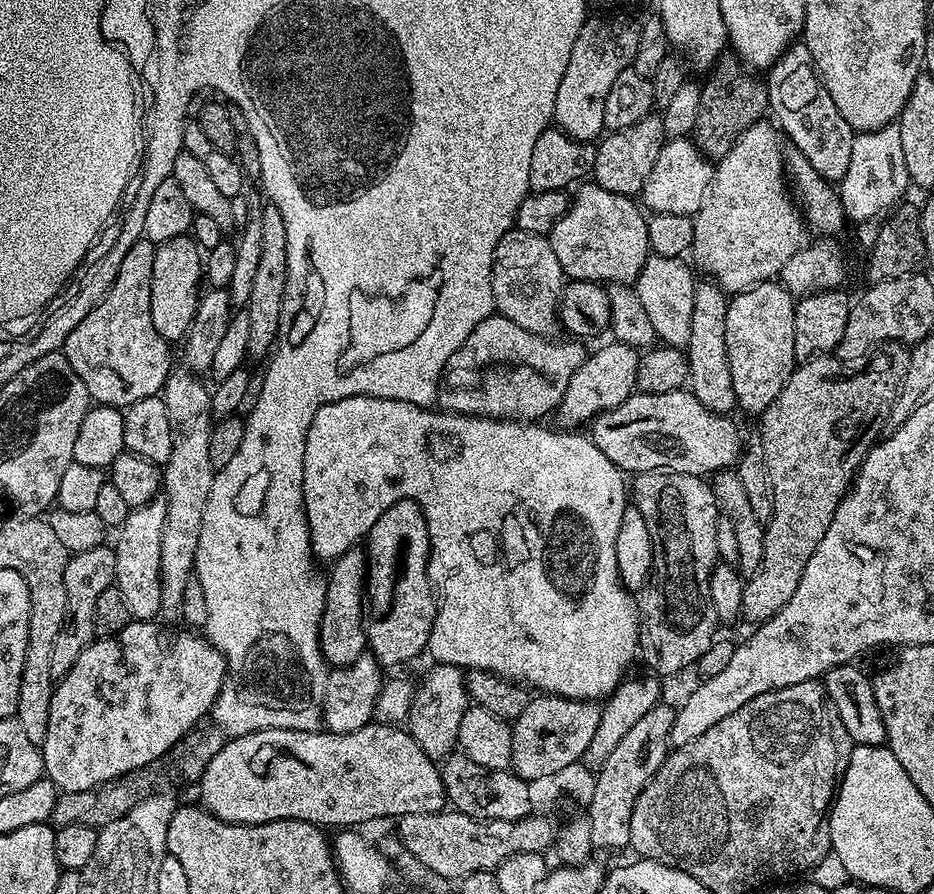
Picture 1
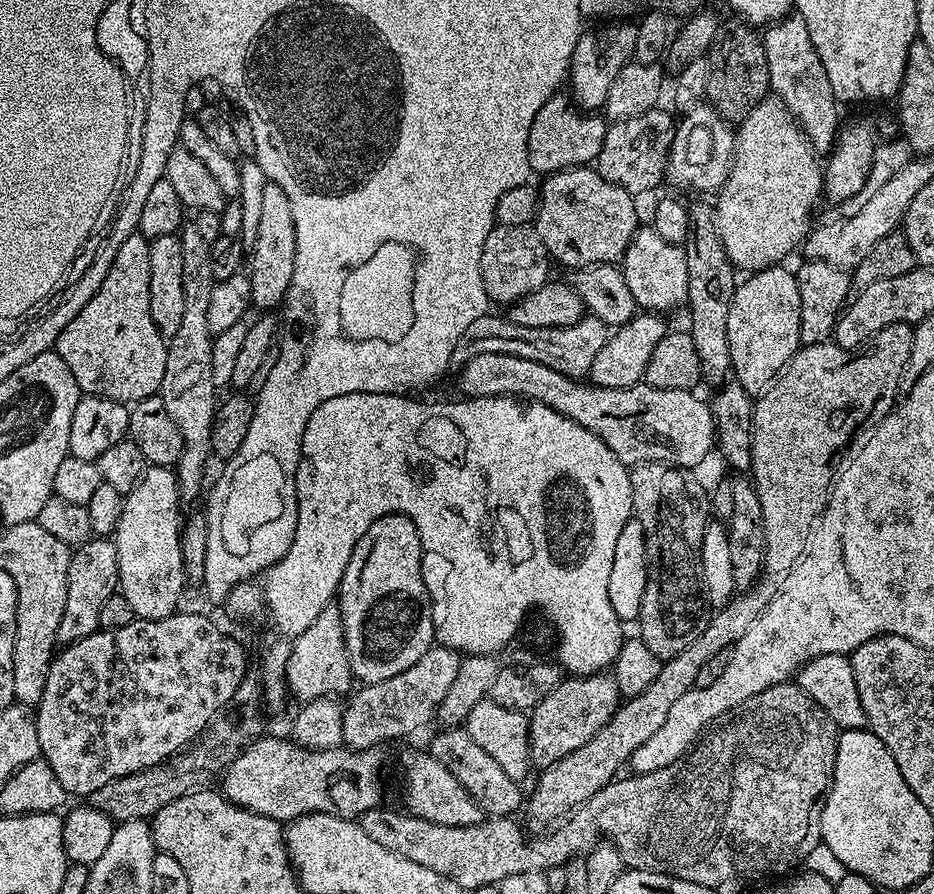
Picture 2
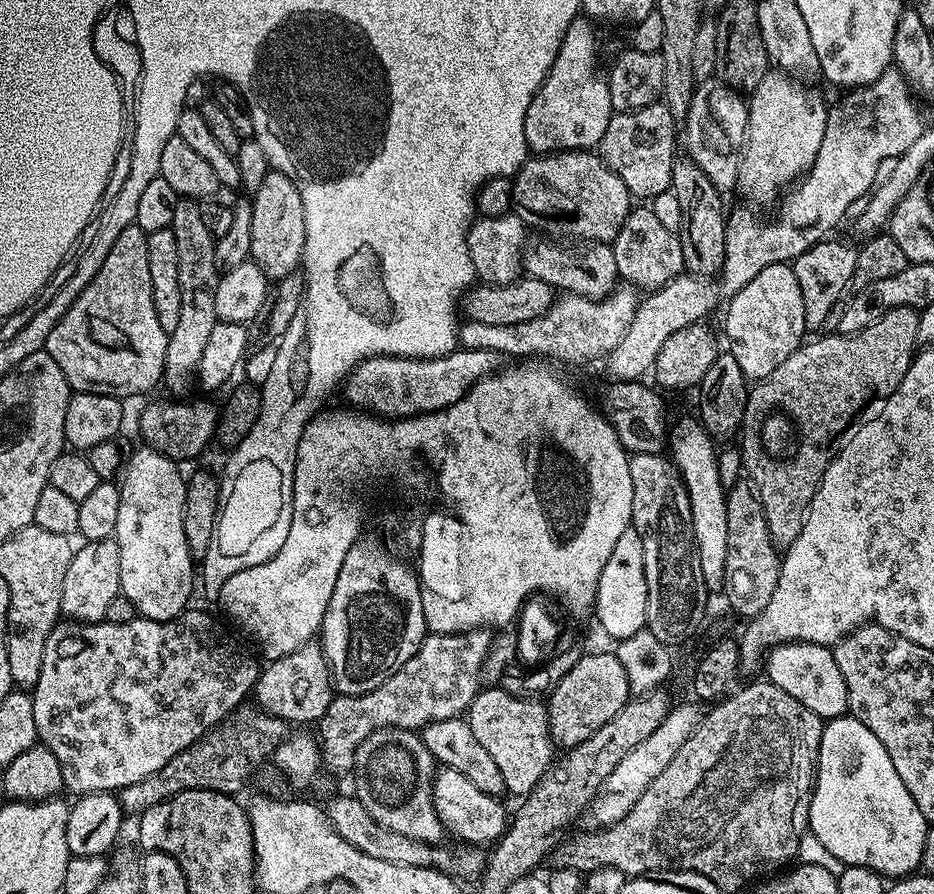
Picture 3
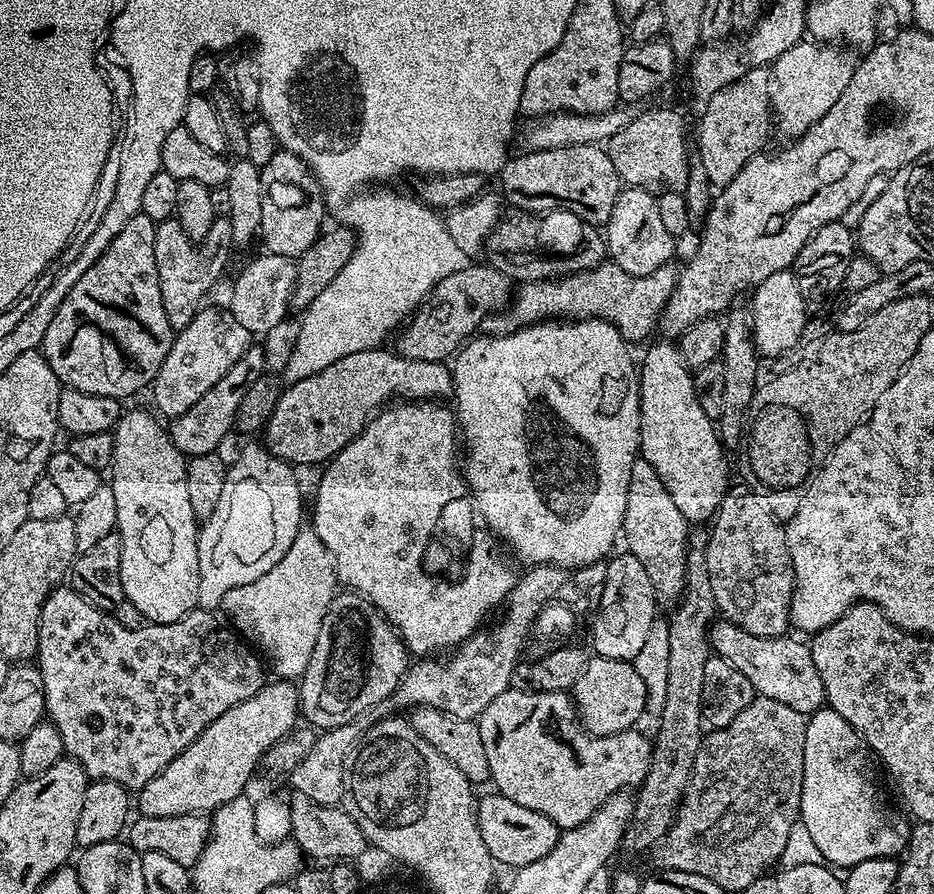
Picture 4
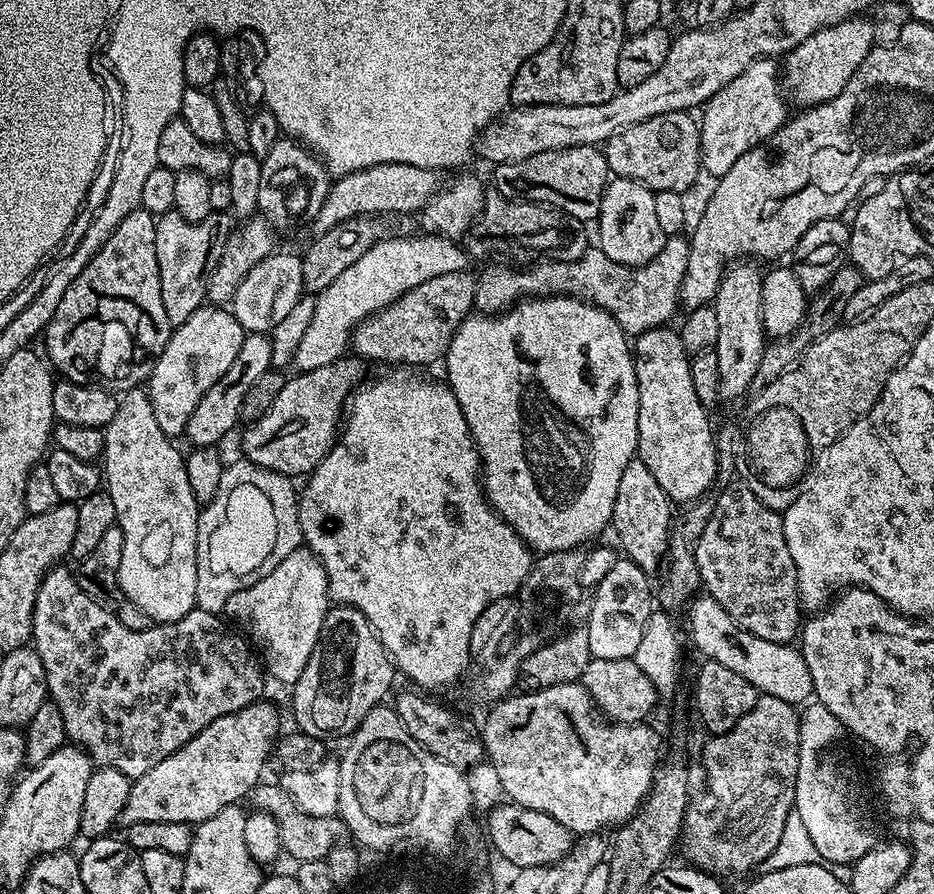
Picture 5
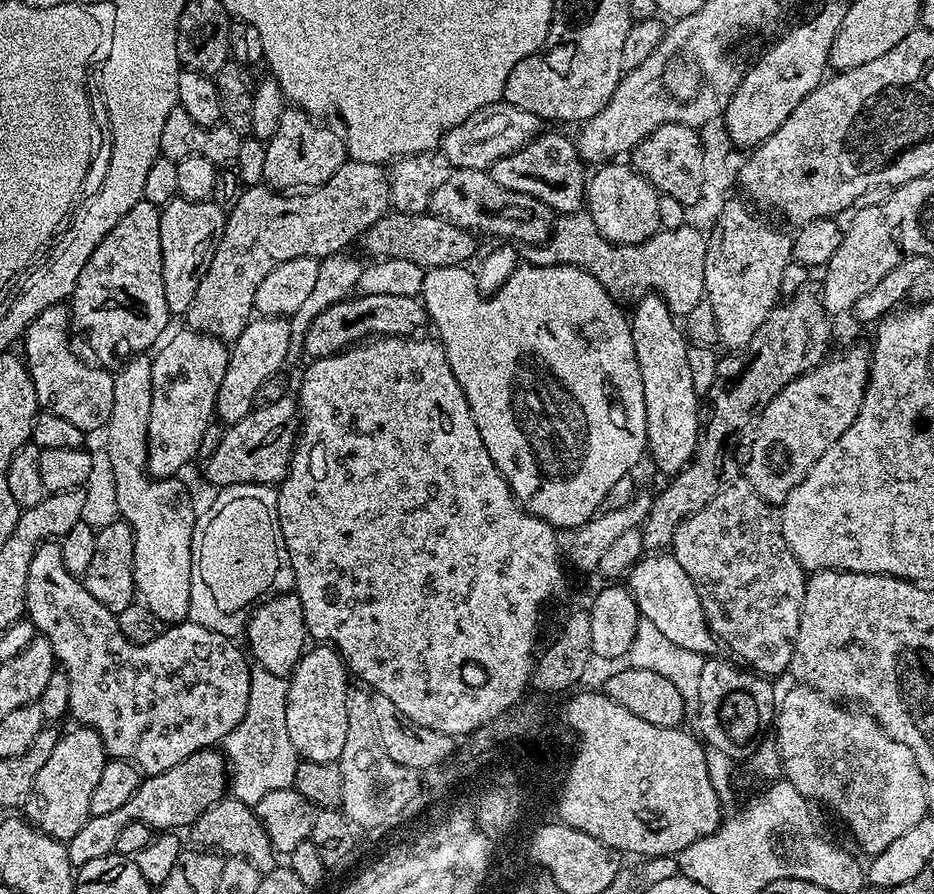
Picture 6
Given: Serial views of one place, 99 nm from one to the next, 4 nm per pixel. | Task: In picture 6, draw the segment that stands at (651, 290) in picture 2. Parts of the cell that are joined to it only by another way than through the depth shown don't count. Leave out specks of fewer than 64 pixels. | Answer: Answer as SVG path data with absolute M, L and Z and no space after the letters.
M604 162L586 180L586 210L592 216L594 226L612 244L641 244L661 231L658 218L657 192L647 178L639 176L627 163Z

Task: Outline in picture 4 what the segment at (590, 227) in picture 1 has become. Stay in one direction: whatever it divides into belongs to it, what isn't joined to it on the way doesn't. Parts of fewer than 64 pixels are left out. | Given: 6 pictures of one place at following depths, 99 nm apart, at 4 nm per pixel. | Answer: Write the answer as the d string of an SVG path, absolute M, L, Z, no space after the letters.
M571 144L569 148L542 148L525 151L525 156L513 155L498 173L499 191L503 199L528 214L547 214L553 210L573 212L578 218L593 226L607 225L614 210L614 202L620 197L622 181L610 162L607 151L596 144Z

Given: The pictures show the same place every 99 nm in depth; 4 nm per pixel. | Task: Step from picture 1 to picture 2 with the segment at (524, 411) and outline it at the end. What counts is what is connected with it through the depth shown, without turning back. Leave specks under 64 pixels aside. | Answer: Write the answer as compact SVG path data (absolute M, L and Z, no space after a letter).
M486 314L470 322L466 334L462 334L462 338L458 338L458 346L454 346L451 359L453 365L463 365L464 361L478 354L505 352L515 356L529 356L534 362L542 362L542 366L550 366L550 370L556 370L566 376L584 378L591 373L594 358L598 358L598 350L606 346L610 335L608 325L591 314L585 315L584 319L576 324L561 328L518 326L503 315L492 315Z

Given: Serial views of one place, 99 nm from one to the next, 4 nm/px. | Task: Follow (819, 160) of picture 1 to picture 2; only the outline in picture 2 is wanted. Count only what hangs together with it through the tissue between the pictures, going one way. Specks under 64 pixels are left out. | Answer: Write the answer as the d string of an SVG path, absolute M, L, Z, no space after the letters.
M795 14L783 16L775 24L769 24L763 29L762 39L771 91L789 114L796 117L804 136L812 144L812 149L817 154L831 152L842 119L836 113L838 101L830 86L830 78L826 78L822 58L818 58L818 50L814 50L814 42L810 42L810 30L806 30L806 22Z

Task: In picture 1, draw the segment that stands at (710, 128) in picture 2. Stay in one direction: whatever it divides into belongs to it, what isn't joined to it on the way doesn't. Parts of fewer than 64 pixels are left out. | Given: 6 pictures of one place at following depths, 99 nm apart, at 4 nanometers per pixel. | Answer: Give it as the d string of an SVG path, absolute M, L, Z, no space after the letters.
M672 138L662 146L654 170L646 178L642 193L642 204L649 213L682 214L695 217L696 211L708 196L708 187L714 175L713 161L700 153L700 149L688 138Z

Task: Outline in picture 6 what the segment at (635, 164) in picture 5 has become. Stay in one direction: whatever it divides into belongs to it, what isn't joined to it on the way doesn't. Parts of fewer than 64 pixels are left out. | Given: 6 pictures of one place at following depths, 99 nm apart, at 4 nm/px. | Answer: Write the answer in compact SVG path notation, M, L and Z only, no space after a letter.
M662 124L641 137L630 152L631 167L656 187L657 192L678 198L684 205L694 202L702 190L705 145L700 145L701 133L685 124Z

